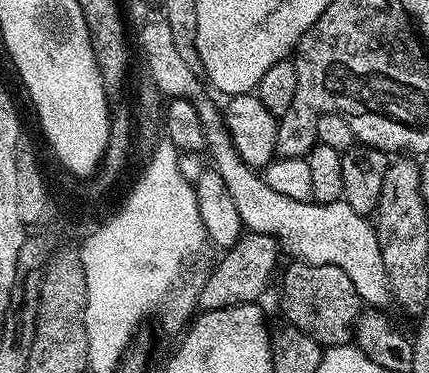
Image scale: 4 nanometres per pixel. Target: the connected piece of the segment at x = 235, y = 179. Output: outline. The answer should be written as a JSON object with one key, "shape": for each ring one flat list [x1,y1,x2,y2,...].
{"shape":[[201,100,198,104,198,115,206,131,204,149,212,156,211,168,222,175,222,183,226,183,235,205,238,206,238,215,245,230,270,235,281,250,287,256,289,253,297,262,305,265,333,265,346,271,346,275,350,275,350,283,354,283,365,306,385,307,384,305,393,304,394,298,388,288,388,276,382,263,376,230,365,214,354,211,343,200,318,205,313,200,299,201,286,199,286,195,278,195,278,191,265,183,263,176,238,155,218,105,216,109,214,102]]}

